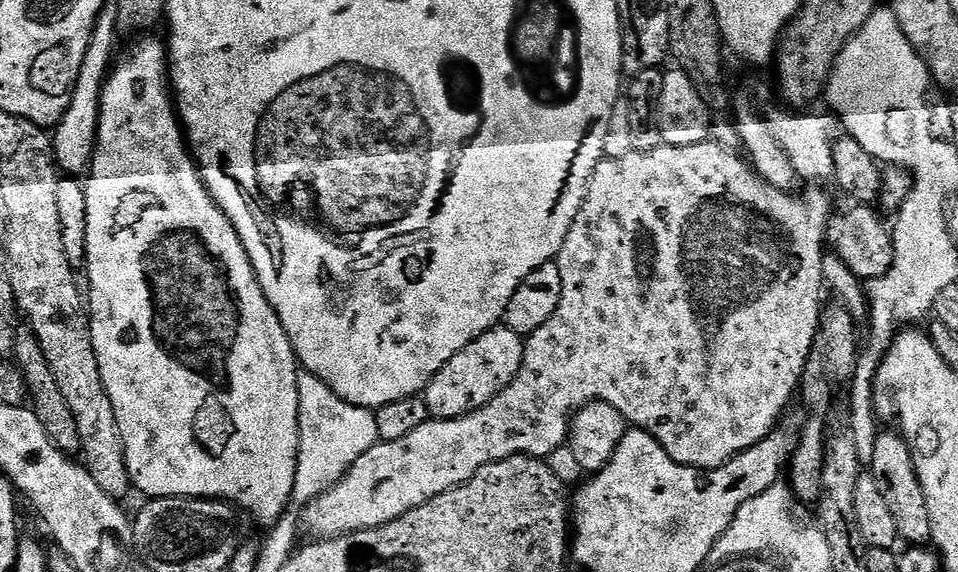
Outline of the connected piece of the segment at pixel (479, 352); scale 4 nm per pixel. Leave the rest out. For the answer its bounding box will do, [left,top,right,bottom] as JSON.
[422,326,525,420]

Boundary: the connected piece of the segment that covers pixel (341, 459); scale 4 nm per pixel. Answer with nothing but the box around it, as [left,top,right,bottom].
[293,372,380,509]

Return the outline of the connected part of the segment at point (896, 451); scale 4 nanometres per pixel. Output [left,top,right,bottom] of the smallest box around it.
[870,431,932,546]

